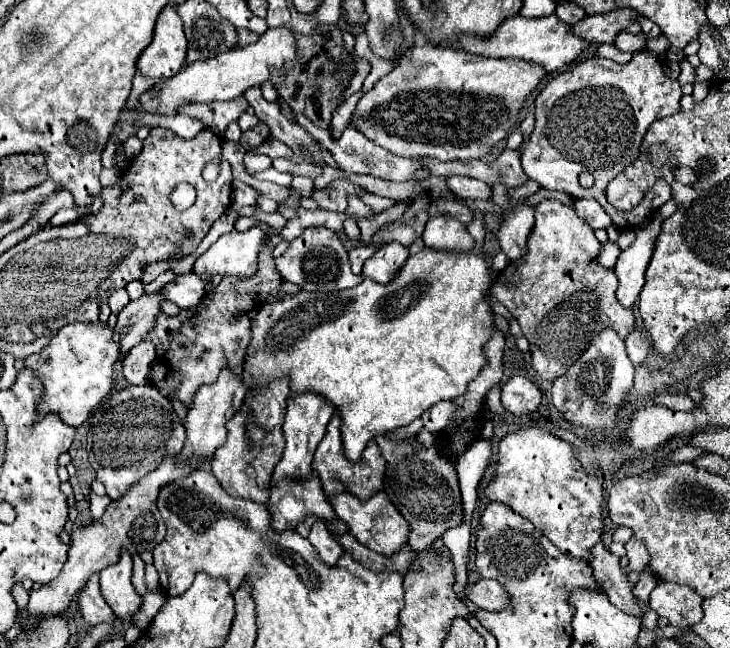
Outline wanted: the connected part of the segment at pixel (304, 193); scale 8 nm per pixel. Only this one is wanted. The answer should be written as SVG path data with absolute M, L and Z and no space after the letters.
M293 175L293 189L295 189L295 193L299 193L301 197L311 197L311 193L313 193L313 187L311 187L311 183L313 183L313 179L311 177L301 177L301 175Z

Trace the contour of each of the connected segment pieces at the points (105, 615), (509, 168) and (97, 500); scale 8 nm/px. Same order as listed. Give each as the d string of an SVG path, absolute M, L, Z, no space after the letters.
M91 575L85 589L79 597L79 607L85 623L97 625L97 623L111 623L115 621L115 613L109 609L109 605L103 601L99 591L99 575Z
M505 149L493 163L483 163L481 159L471 159L471 161L437 161L437 159L423 159L425 161L425 169L431 175L465 175L465 177L473 177L479 181L485 181L487 185L495 185L495 183L505 183L509 189L521 187L527 177L521 169L521 161L519 161L519 151L517 149Z
M91 490L90 512L91 512L92 518L94 520L99 519L105 512L105 509L107 508L107 505L109 505L110 502L111 502L111 499L107 495L99 496Z

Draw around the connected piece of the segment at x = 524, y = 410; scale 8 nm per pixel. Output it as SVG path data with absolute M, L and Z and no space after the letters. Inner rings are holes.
M513 377L501 387L501 405L507 413L519 417L519 415L531 415L537 411L541 403L539 389L525 377Z

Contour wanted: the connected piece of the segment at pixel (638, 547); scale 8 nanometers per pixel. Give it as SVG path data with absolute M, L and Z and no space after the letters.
M633 537L625 543L625 547L627 547L627 557L629 557L629 565L625 567L625 572L643 571L645 565L649 563L649 553L645 551L645 545Z

